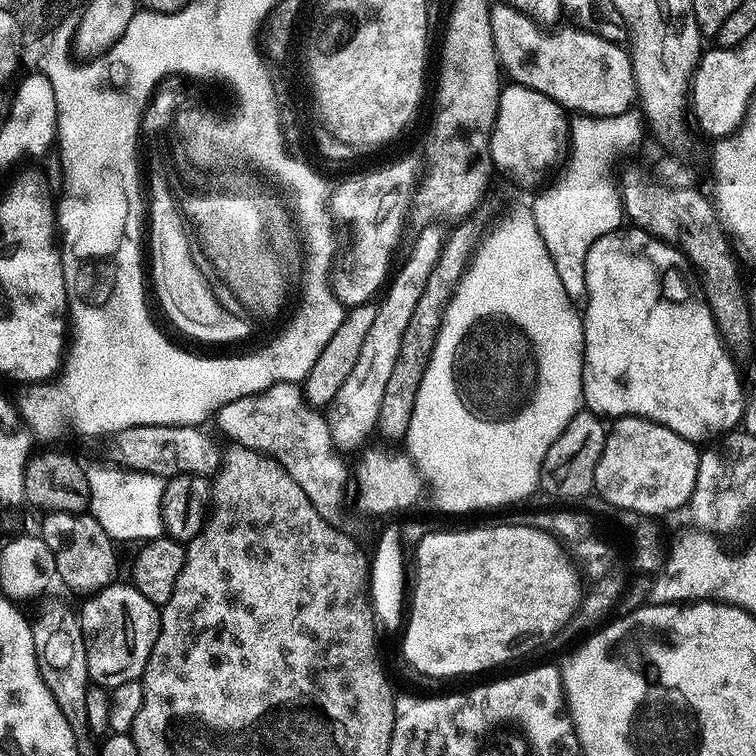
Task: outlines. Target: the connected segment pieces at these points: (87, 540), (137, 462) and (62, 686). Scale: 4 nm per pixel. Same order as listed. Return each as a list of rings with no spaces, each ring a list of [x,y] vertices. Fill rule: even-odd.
[[[49,512],[43,519],[38,534],[54,554],[59,583],[64,583],[76,592],[91,594],[107,588],[117,579],[117,545],[106,534],[106,530],[98,526],[92,515],[84,512]]]
[[[134,426],[133,428],[127,428],[126,430],[115,433],[116,454],[120,458],[119,463],[133,471],[150,472],[161,478],[171,478],[173,476],[207,476],[212,478],[216,476],[222,467],[222,448],[220,450],[219,446],[203,432],[204,430],[205,429],[200,426]]]
[[[64,600],[39,601],[40,609],[30,623],[34,634],[34,650],[38,658],[38,670],[42,674],[42,682],[46,682],[46,690],[54,694],[54,702],[58,702],[58,710],[66,714],[66,722],[74,730],[77,738],[89,735],[86,722],[86,694],[90,687],[88,663],[86,662],[86,642],[82,634],[80,617],[75,607],[71,608]]]

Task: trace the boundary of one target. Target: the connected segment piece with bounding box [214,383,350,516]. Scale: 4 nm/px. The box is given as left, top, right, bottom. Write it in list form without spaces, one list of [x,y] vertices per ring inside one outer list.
[[[299,383],[275,384],[264,392],[259,392],[246,398],[238,398],[234,402],[226,402],[214,413],[214,421],[220,427],[220,432],[224,436],[232,439],[233,445],[249,448],[255,452],[260,452],[263,456],[275,460],[284,468],[302,490],[306,490],[306,498],[318,510],[318,514],[328,516],[331,508],[336,508],[344,500],[344,487],[349,487],[350,470],[340,461],[341,453],[335,444],[332,443],[332,435],[328,429],[328,421],[319,411],[309,407],[304,398],[304,394]]]

